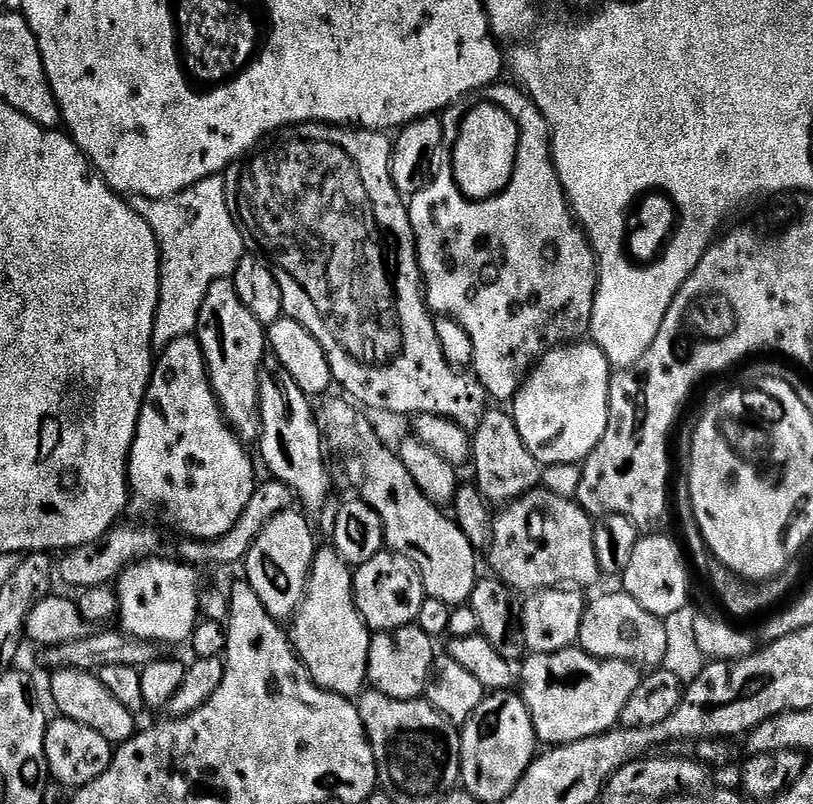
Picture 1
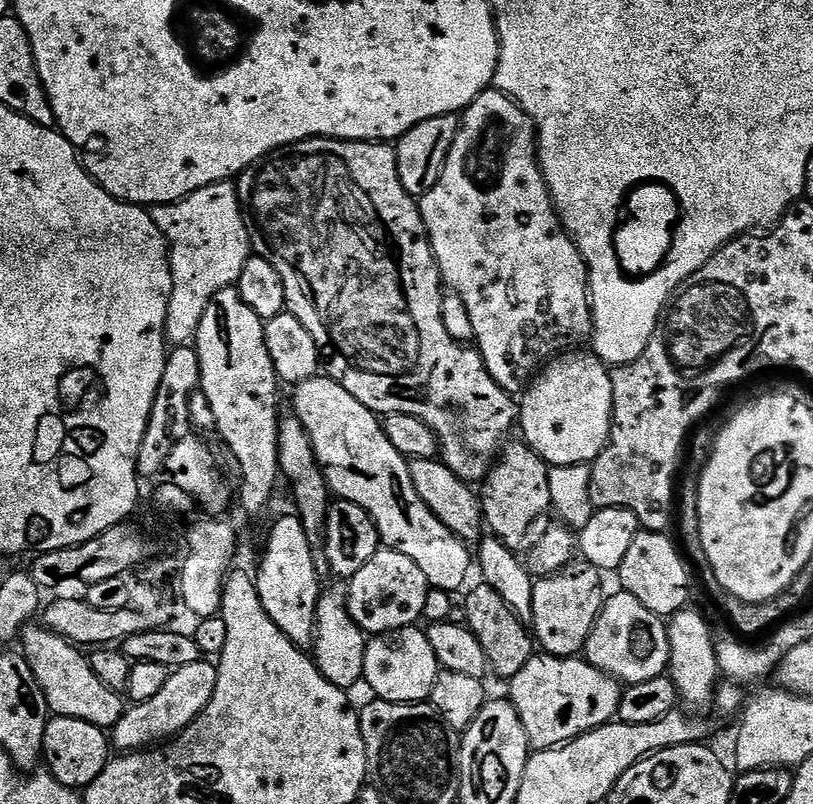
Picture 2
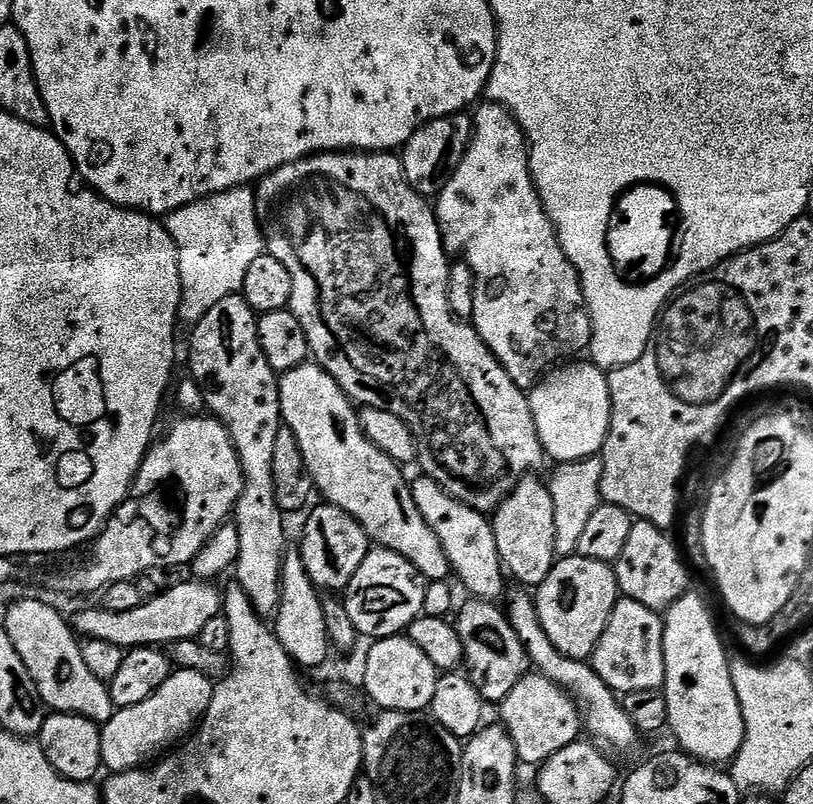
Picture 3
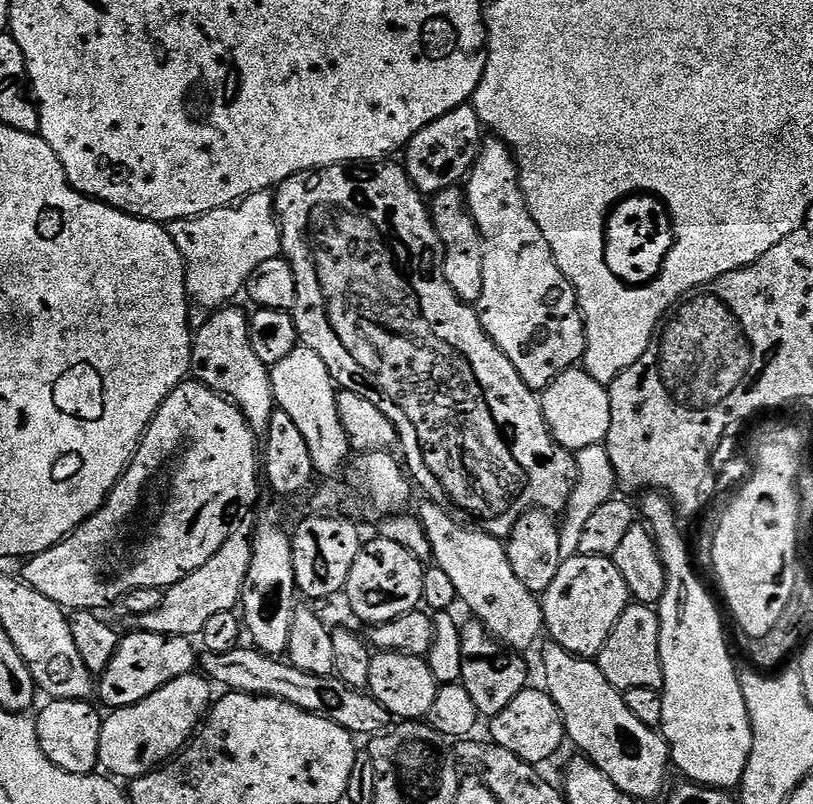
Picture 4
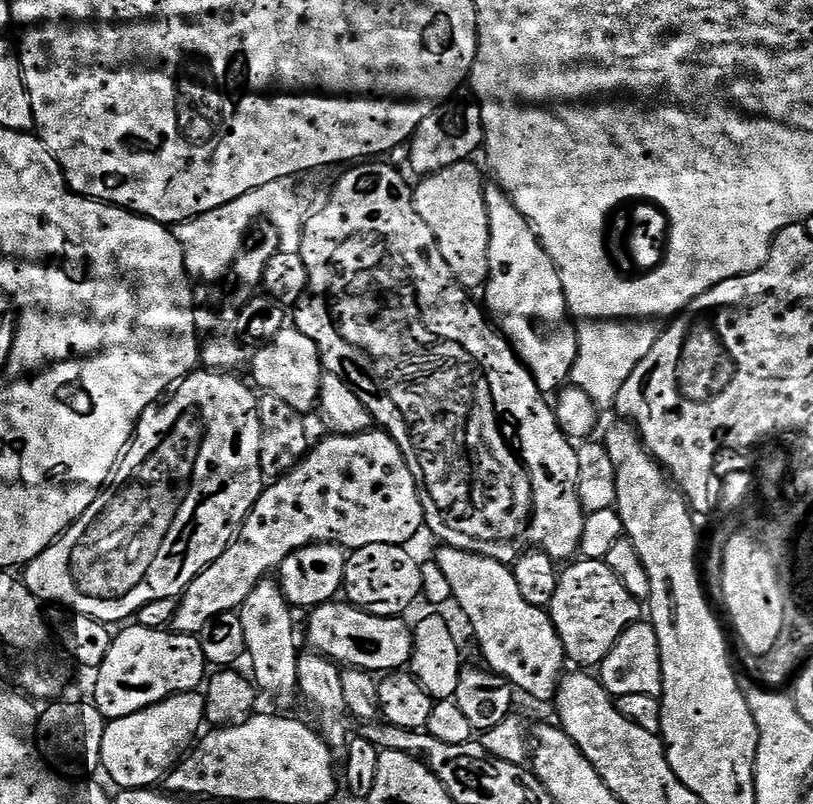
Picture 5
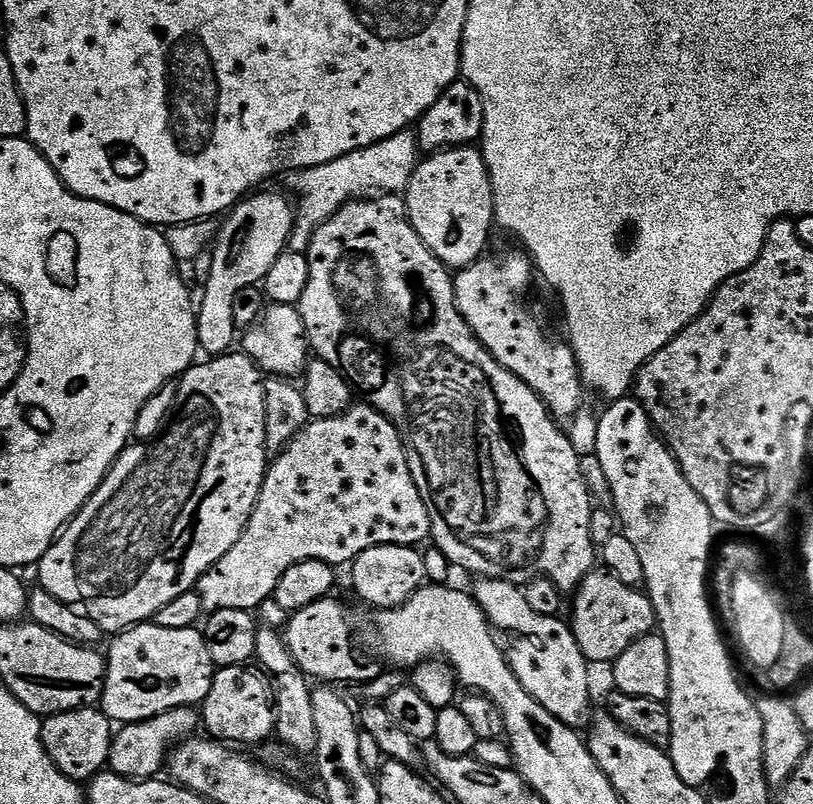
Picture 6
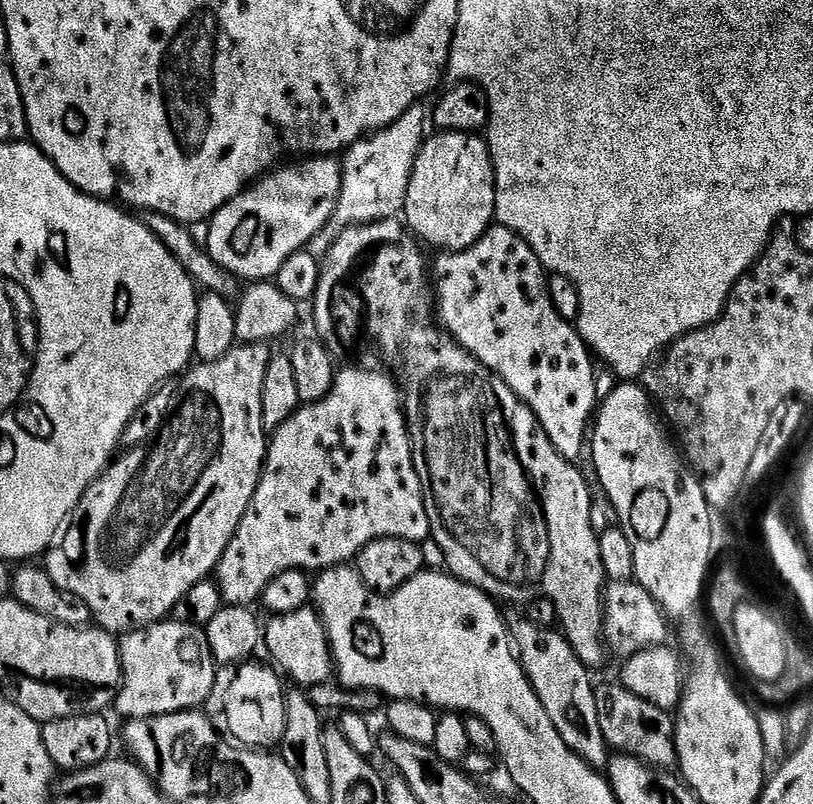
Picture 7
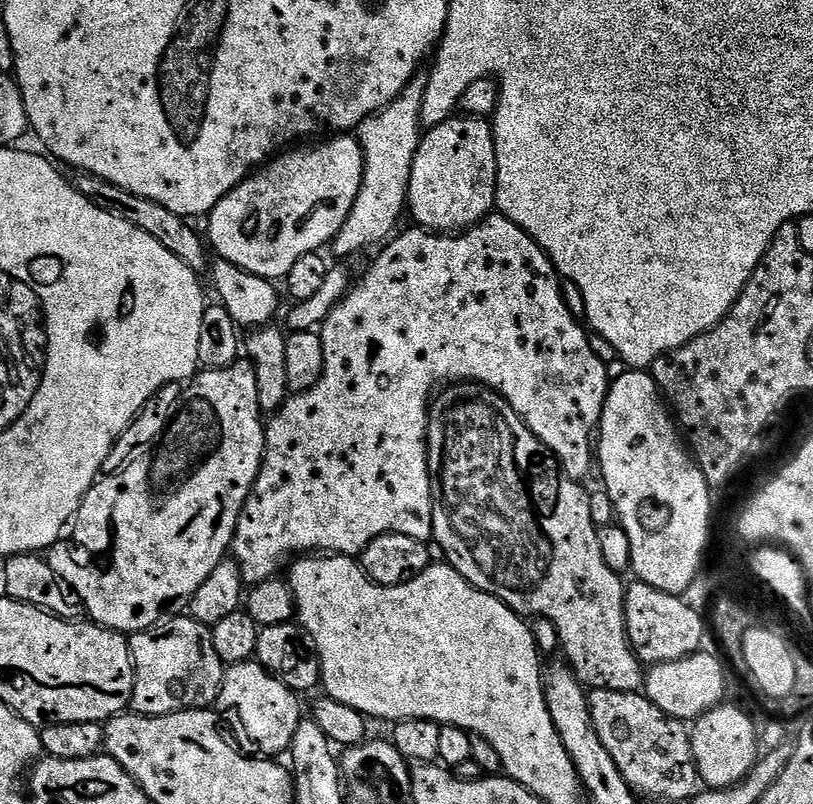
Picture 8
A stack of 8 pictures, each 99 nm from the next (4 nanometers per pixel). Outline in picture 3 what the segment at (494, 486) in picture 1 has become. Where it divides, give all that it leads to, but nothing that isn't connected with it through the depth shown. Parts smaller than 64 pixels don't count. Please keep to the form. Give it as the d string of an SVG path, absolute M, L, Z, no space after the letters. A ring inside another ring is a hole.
M529 474L519 480L514 491L501 502L491 517L500 563L504 565L507 575L511 579L513 576L520 586L539 586L558 559L554 546L554 501L549 485L538 477L539 475Z

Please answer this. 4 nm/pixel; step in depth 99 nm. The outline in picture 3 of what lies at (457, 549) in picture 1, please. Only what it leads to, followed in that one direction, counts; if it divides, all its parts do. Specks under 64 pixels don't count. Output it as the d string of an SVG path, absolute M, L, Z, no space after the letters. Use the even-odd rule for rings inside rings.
M305 362L283 373L279 381L280 415L286 427L294 430L294 438L298 438L313 489L319 495L321 492L327 503L353 516L373 545L402 554L425 581L447 581L450 569L446 550L442 550L438 534L426 526L426 518L418 514L409 477L400 473L401 465L366 438L353 401L345 396L335 378L319 364Z

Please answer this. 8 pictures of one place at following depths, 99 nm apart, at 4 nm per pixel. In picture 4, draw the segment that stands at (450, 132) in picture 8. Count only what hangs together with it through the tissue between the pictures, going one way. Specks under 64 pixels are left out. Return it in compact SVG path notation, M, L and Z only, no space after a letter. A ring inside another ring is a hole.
M456 186L435 193L430 200L430 211L432 225L436 227L440 242L444 246L446 282L450 282L454 294L458 294L463 304L475 306L482 298L482 270L484 269L486 240L481 236L480 228L468 212L465 193Z

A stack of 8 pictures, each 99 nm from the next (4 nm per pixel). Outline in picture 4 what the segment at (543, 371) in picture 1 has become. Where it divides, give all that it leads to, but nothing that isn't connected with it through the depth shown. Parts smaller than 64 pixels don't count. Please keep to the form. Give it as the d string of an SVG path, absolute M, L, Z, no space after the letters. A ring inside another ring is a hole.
M583 367L568 368L542 393L544 420L548 423L548 431L562 447L569 450L579 450L584 447L603 445L608 439L610 430L610 398L605 385L598 383Z

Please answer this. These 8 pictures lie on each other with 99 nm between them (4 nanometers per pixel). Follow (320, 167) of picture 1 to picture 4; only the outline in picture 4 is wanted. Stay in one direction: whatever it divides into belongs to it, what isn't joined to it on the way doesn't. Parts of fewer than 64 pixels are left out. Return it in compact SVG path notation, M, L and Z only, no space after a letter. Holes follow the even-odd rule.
M385 158L379 162L329 164L327 168L294 174L275 189L274 203L280 221L280 247L284 259L294 270L296 283L296 305L291 310L296 323L296 334L303 347L314 350L314 354L318 354L318 358L326 362L326 370L330 370L333 380L343 391L362 394L362 398L374 402L374 406L378 406L378 410L382 410L386 418L390 418L396 428L399 451L404 451L403 463L415 487L419 491L421 488L431 503L457 513L465 512L484 523L481 524L483 531L497 538L506 538L527 512L539 510L560 514L565 511L579 477L576 457L569 449L562 447L548 431L541 397L528 389L518 370L514 370L510 358L506 358L506 354L502 354L500 347L486 334L482 322L476 316L475 307L463 304L458 294L454 294L450 282L446 282L444 246L436 227L432 225L429 205L404 173L403 163L396 161L395 164L394 161L395 159Z

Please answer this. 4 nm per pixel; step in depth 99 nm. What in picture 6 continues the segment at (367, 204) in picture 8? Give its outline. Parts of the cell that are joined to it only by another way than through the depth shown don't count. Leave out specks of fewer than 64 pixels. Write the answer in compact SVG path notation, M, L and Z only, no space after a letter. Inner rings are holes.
M405 130L382 142L374 142L374 146L366 146L362 150L342 154L342 158L334 158L334 162L326 162L322 166L305 168L295 173L291 180L293 186L304 195L304 217L301 220L299 217L298 223L293 227L291 251L304 252L317 228L351 200L375 198L381 194L403 193L407 189L417 163L416 133Z

